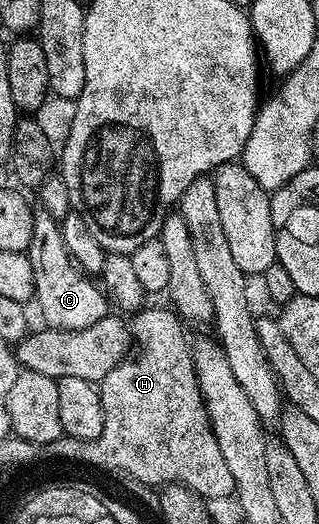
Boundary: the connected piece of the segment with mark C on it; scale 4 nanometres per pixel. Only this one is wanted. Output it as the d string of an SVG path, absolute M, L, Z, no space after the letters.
M39 207L34 213L32 222L32 242L28 255L34 271L34 295L36 305L42 311L47 325L60 330L84 330L84 326L92 326L92 322L100 322L100 318L108 315L108 297L97 283L94 284L89 275L74 263L64 242L60 220L48 209Z

